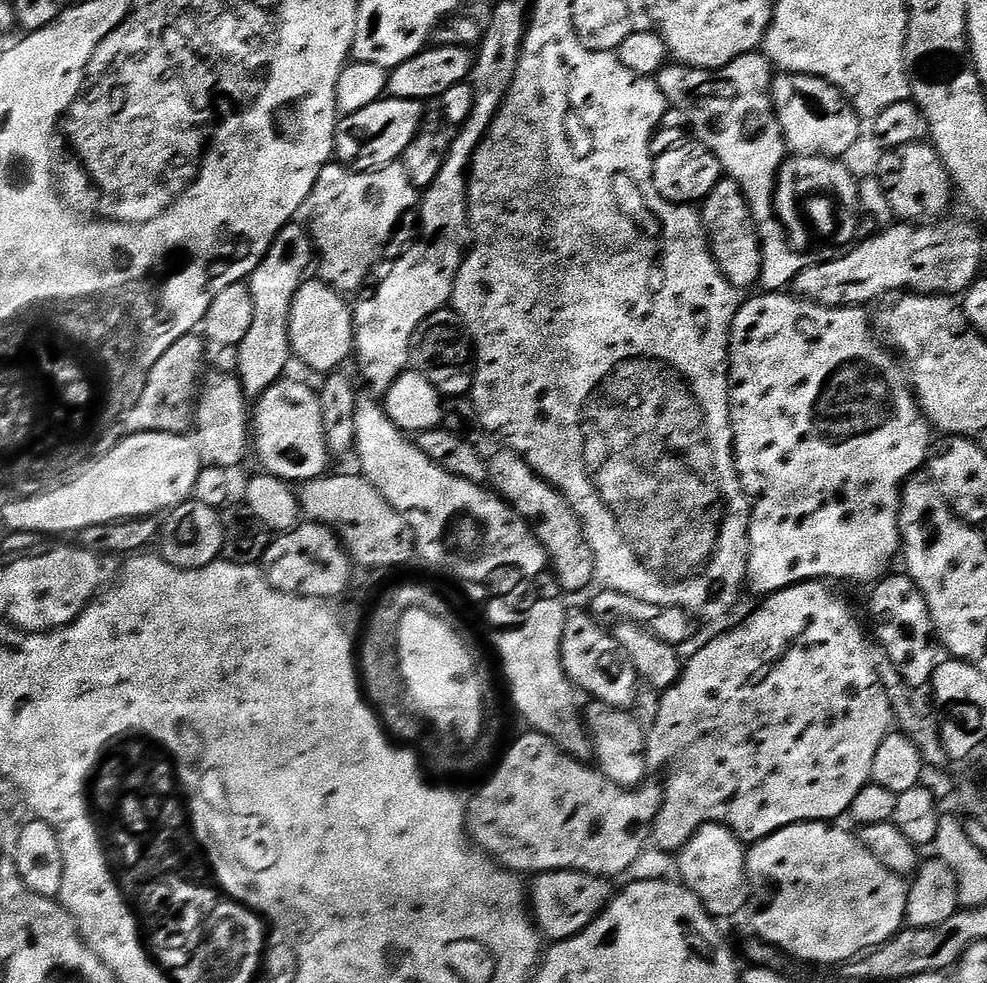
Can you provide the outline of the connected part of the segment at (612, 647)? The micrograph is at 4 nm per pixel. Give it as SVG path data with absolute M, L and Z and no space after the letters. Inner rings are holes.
M569 611L565 615L560 653L564 673L581 693L589 692L592 698L611 708L628 710L633 707L631 704L636 700L638 685L634 662L630 662L622 646L618 646L615 635L593 619L591 611Z

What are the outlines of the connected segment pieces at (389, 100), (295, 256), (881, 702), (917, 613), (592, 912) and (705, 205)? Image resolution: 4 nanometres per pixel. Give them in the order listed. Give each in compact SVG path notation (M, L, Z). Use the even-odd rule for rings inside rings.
M386 96L356 114L339 119L335 134L335 159L356 172L376 171L399 161L410 142L421 131L425 103Z
M300 222L288 224L274 238L262 262L253 270L247 281L254 298L254 323L246 338L242 338L238 350L238 379L248 398L259 398L270 386L274 386L285 375L288 360L293 359L290 342L290 306L294 294L303 286L309 275L308 267L314 264L314 245L309 229Z
M805 582L792 584L777 592L765 595L760 604L737 628L724 632L704 644L692 657L687 657L678 682L659 693L660 705L656 708L656 717L652 720L652 728L646 732L646 755L653 769L664 768L668 764L668 781L663 781L664 801L652 823L651 843L656 844L660 852L679 853L680 849L694 838L696 831L707 824L721 824L728 828L745 845L751 846L765 840L770 834L795 824L813 822L836 822L839 816L847 813L850 802L858 795L872 778L874 754L878 754L878 746L882 746L893 727L890 698L886 698L886 690L882 690L882 682L874 670L874 662L870 651L870 640L864 637L864 628L852 608L836 592L831 592L824 582Z
M889 574L872 590L872 597L868 600L868 616L876 631L875 643L883 648L890 662L898 666L898 674L902 674L902 678L906 678L910 686L924 688L931 685L938 663L938 644L934 639L930 610L926 606L926 598L922 598L922 590L918 590L912 577L907 574Z
M574 870L542 872L531 877L532 888L527 889L526 899L530 905L533 921L540 929L545 941L555 942L577 936L596 915L612 901L614 895L613 881L603 876L591 876Z
M721 178L702 201L704 228L708 231L708 244L712 248L712 257L732 287L743 290L760 283L762 270L762 250L760 236L756 232L756 223L750 214L750 206L738 186L738 182Z

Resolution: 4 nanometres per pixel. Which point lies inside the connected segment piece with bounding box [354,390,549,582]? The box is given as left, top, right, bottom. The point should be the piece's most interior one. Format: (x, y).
(460, 527)

